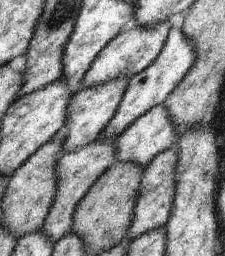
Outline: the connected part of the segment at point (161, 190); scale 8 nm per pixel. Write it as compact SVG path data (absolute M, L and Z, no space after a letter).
M171 148L155 156L144 168L135 208L133 208L133 222L127 232L127 240L135 240L142 234L153 232L167 224L171 208L173 208L173 196L175 196L175 166L177 166L177 149Z

